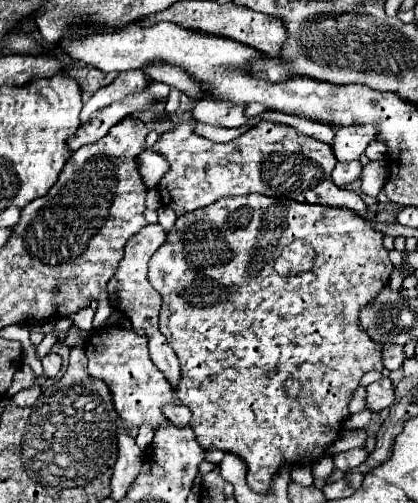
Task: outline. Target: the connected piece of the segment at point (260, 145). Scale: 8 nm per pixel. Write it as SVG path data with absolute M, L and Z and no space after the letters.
M181 123L175 129L163 133L159 137L159 141L155 143L155 149L159 153L165 155L165 159L169 161L171 169L163 175L163 179L159 181L157 189L161 193L161 199L167 207L171 207L177 217L195 211L199 207L207 207L211 203L215 203L221 197L227 195L249 195L249 193L259 193L259 195L267 195L267 197L283 197L283 199L293 199L299 203L317 203L317 205L329 205L329 207L347 207L355 213L359 213L361 217L369 217L375 221L383 221L383 223L395 223L395 215L389 211L379 211L379 213L367 213L365 203L361 201L361 197L353 191L347 189L339 189L333 179L331 179L331 171L337 163L331 147L327 143L315 141L307 135L301 135L299 131L287 127L287 125L275 125L275 123L259 123L255 127L251 127L247 133L239 135L233 143L213 143L205 137L199 137L193 133L193 125L191 123Z

